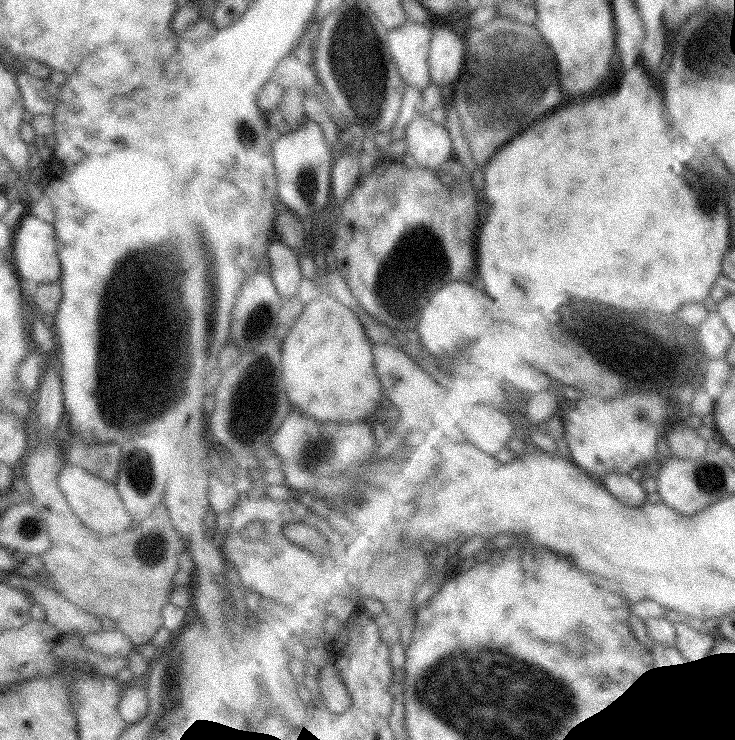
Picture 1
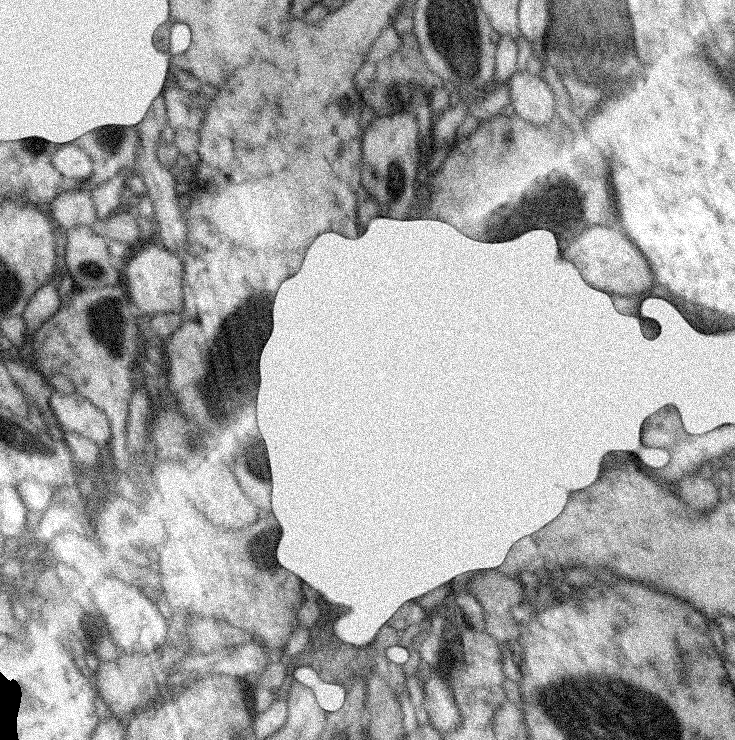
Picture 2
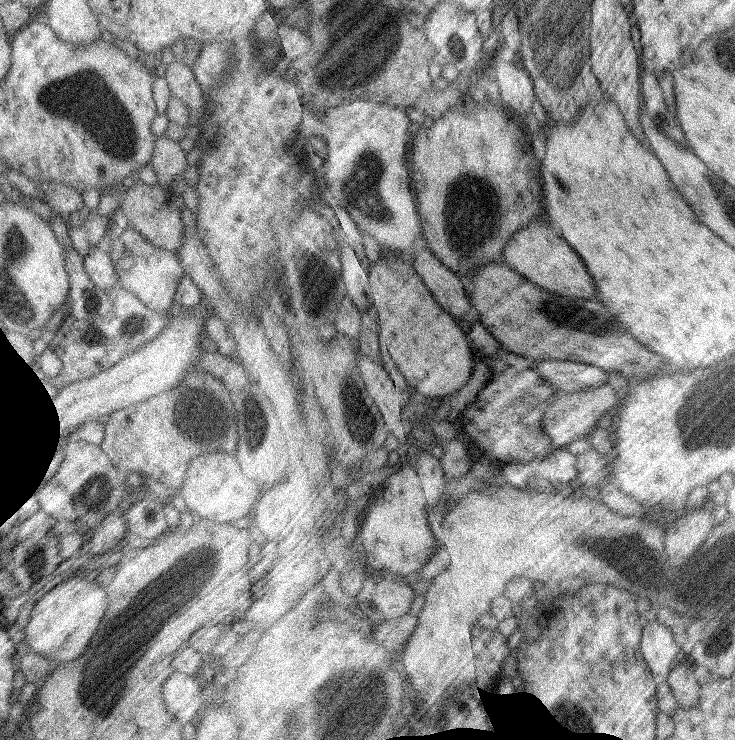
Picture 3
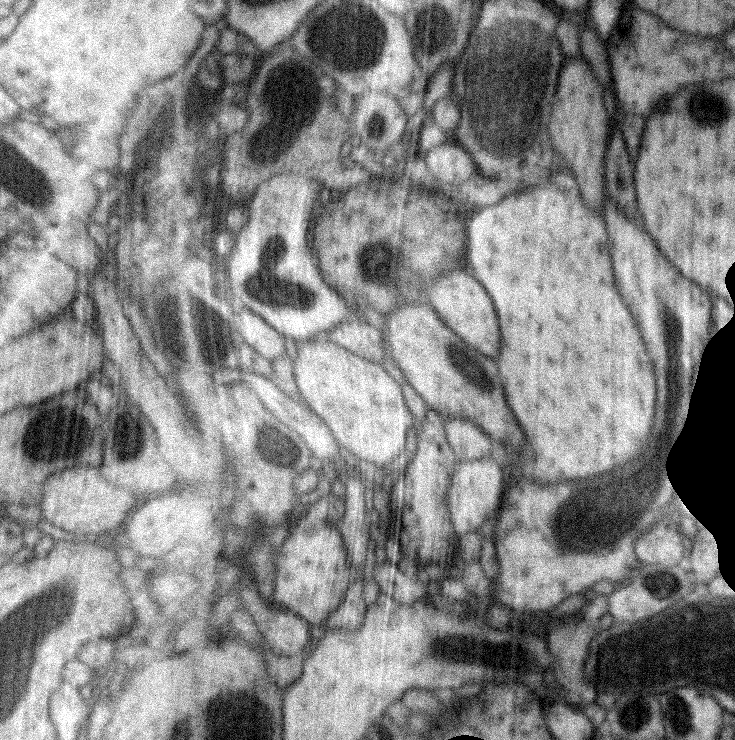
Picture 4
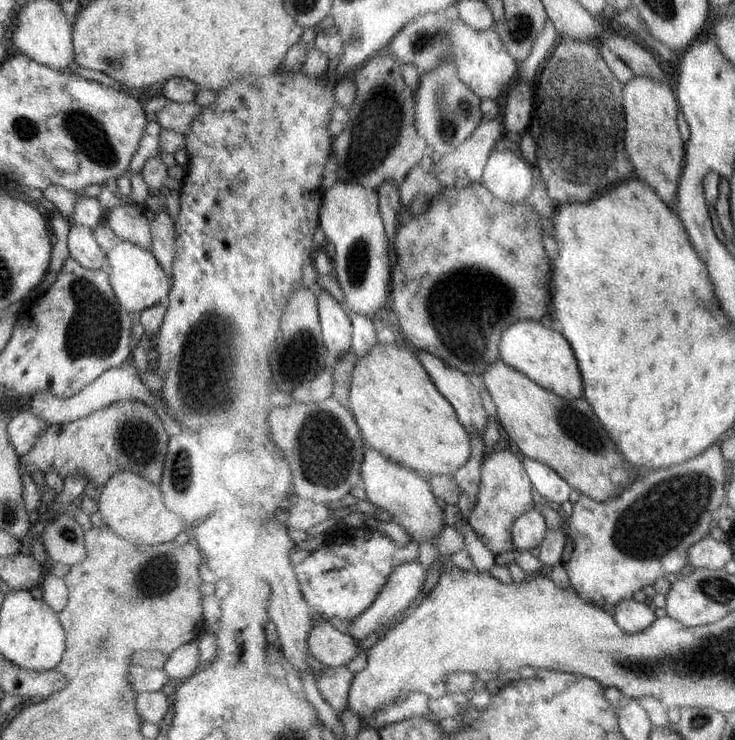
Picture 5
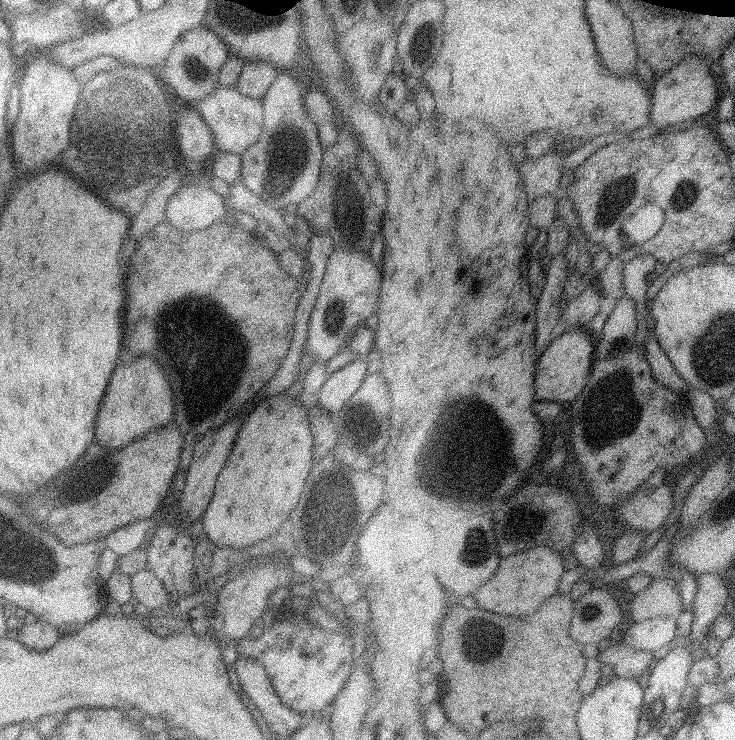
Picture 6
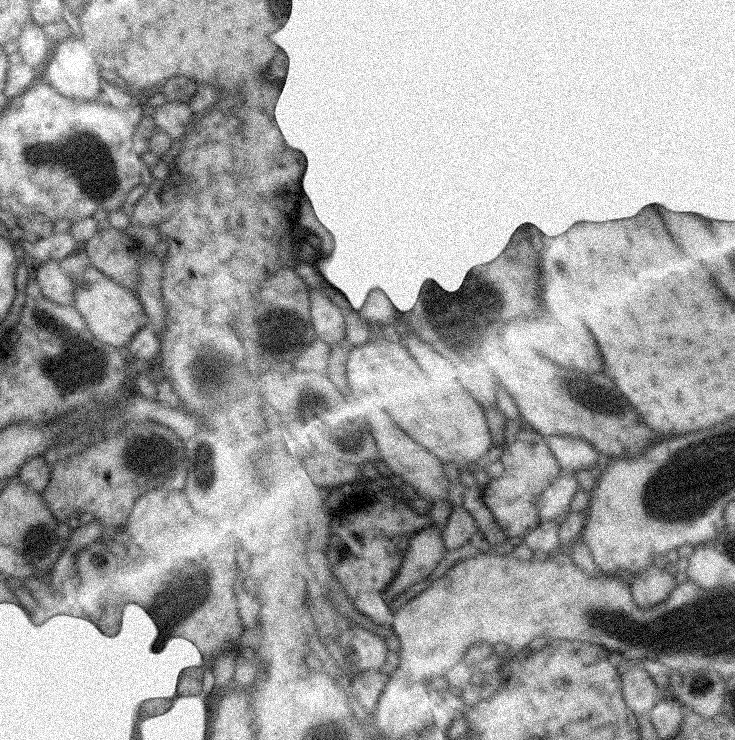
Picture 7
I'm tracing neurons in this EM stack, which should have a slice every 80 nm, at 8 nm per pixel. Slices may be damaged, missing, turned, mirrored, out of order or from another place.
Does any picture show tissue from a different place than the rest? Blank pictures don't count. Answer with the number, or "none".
none

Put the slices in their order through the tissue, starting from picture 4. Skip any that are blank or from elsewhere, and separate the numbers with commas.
4, 3, 7, 5, 6, 2, 1

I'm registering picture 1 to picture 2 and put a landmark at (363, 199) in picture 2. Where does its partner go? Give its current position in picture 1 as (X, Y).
(272, 214)

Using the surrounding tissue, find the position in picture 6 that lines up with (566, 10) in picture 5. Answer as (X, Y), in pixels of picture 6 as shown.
(148, 36)

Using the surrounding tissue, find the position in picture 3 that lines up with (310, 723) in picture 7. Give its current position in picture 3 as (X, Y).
(325, 685)

